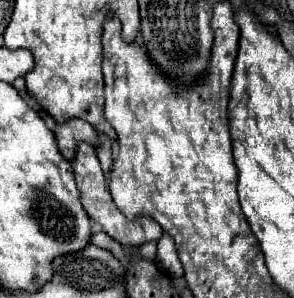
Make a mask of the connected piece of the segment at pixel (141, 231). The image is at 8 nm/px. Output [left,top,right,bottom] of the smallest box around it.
[74,144,164,246]

